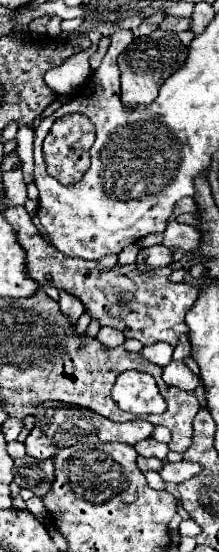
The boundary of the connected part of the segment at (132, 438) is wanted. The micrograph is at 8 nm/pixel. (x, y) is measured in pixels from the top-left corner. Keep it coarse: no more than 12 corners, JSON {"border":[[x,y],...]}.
{"border":[[46,401],[34,411],[26,453],[50,459],[76,443],[148,439],[142,419],[114,423]]}

